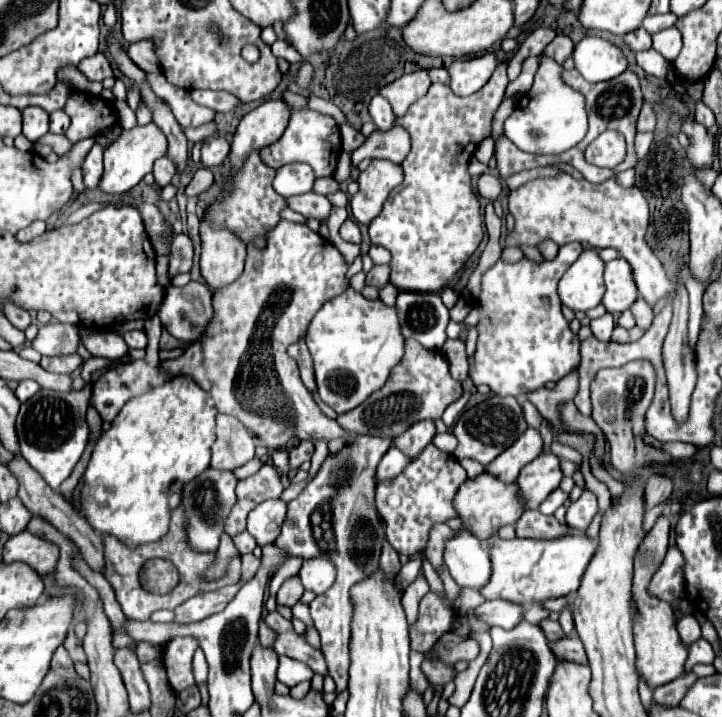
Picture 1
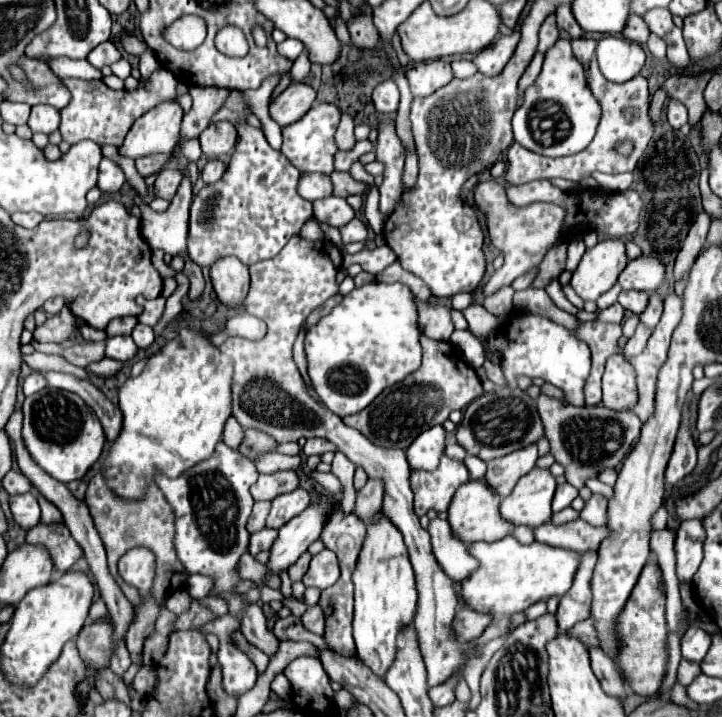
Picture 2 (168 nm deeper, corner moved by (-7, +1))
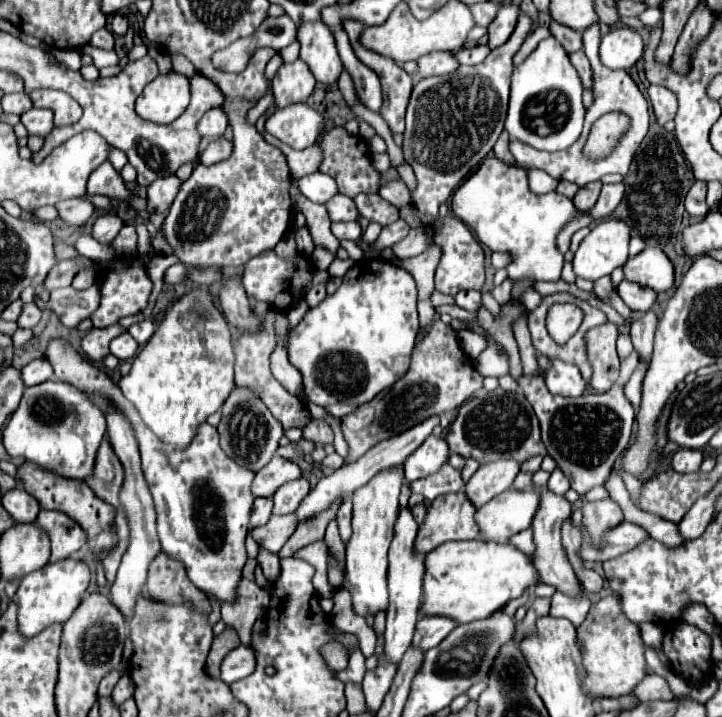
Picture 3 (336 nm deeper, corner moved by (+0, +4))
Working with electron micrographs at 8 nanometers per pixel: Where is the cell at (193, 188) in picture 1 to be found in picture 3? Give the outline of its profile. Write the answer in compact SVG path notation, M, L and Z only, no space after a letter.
M217 139L217 141L211 141L209 145L207 145L207 149L201 153L201 163L203 165L215 165L215 163L219 163L219 161L225 161L227 157L231 157L231 149L233 149L233 145L231 145L231 141L227 141L227 139Z

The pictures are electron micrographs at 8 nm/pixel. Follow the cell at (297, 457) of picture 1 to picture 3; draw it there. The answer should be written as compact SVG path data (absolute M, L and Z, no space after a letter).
M311 419L303 427L303 437L317 445L327 445L327 443L333 443L333 429L323 419Z

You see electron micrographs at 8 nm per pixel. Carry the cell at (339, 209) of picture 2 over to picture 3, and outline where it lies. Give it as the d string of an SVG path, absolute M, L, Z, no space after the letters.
M337 193L329 203L325 203L331 221L357 221L359 211L355 207L355 201L351 197L345 197Z

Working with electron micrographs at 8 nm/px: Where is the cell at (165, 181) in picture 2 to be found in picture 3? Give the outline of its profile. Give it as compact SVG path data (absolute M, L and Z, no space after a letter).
M175 175L161 177L147 187L147 211L153 215L165 215L179 193L181 181Z

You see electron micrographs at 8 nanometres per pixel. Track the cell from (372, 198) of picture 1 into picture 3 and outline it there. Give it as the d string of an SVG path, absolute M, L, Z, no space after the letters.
M345 21L343 23L345 31L349 33L349 39L353 43L355 55L359 57L361 63L365 63L367 67L371 67L383 85L383 107L381 107L381 117L387 121L389 129L393 133L403 133L405 131L405 109L411 97L411 89L413 89L413 79L409 73L405 73L397 63L393 63L391 59L377 55L373 51L367 51L359 45L359 35L363 31L363 25L357 21Z

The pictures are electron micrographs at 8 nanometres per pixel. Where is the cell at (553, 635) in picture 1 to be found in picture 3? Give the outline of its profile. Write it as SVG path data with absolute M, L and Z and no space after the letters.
M615 593L591 603L587 619L577 629L577 645L585 667L583 691L591 693L595 699L629 695L633 687L647 675L645 647L639 635L639 627L623 615L619 597Z

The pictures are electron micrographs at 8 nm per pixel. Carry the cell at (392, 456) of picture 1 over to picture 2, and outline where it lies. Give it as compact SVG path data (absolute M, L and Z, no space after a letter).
M368 478L366 486L356 496L356 508L354 508L354 512L358 514L360 520L366 520L366 524L368 524L370 518L372 518L372 514L380 512L382 500L384 500L384 484L382 484L382 480Z

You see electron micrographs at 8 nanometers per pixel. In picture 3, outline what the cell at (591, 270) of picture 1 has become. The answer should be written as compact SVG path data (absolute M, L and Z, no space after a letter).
M607 217L599 221L591 233L581 241L573 269L575 275L595 281L613 273L629 259L629 227L625 221Z

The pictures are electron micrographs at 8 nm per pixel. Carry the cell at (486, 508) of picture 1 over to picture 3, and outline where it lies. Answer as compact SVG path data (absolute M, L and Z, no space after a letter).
M463 491L451 495L439 495L427 507L427 517L419 525L415 553L429 553L435 547L457 541L475 539L479 529L475 525L475 507L469 503Z

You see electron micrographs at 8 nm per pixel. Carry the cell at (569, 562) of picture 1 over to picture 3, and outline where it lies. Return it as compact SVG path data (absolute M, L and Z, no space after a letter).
M449 541L439 545L425 555L425 577L423 577L423 615L441 615L451 617L459 623L471 623L477 619L487 619L491 613L507 605L507 601L521 597L525 589L535 587L539 583L539 575L531 563L531 559L515 549L513 545L497 545L497 543L483 543L483 541Z

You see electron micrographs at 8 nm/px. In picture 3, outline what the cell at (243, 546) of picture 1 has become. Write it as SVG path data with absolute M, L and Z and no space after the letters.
M283 515L283 517L271 517L265 525L251 529L253 539L263 545L271 553L279 553L279 549L287 543L291 533L295 531L297 521L295 515Z

